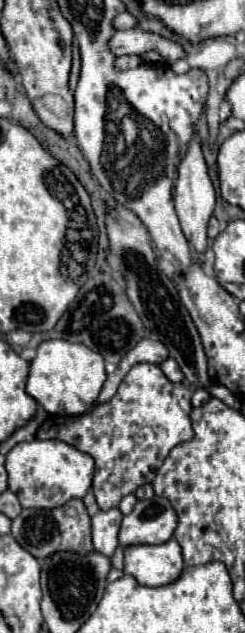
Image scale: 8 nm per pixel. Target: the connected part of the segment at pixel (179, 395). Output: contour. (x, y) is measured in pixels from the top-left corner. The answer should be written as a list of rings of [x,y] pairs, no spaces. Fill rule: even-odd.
[[[135,364],[125,378],[119,384],[117,394],[105,402],[89,410],[87,414],[79,416],[49,416],[37,430],[39,440],[63,440],[77,450],[93,456],[95,460],[95,474],[93,474],[93,494],[97,498],[97,504],[101,510],[115,508],[123,496],[133,494],[139,486],[153,482],[159,466],[171,452],[181,442],[187,442],[193,438],[193,428],[189,420],[191,412],[191,394],[193,390],[185,384],[175,384],[171,382],[163,370],[157,364]]]

